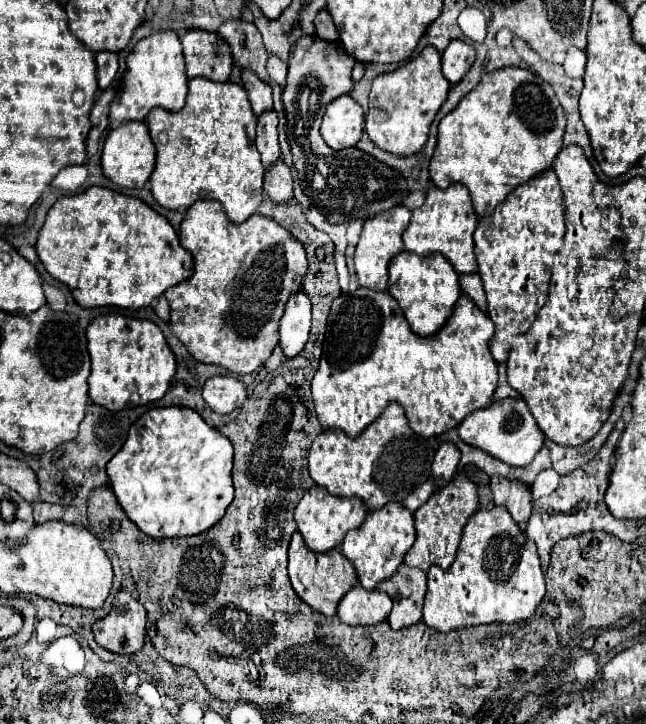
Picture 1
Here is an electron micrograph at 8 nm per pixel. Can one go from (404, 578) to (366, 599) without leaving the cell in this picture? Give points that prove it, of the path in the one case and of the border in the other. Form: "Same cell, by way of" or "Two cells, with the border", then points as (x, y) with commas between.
Two cells, with the border (377, 589), (381, 590), (382, 592), (385, 592), (388, 596), (390, 596), (393, 602), (393, 608), (390, 612), (390, 615), (388, 616), (387, 621)

